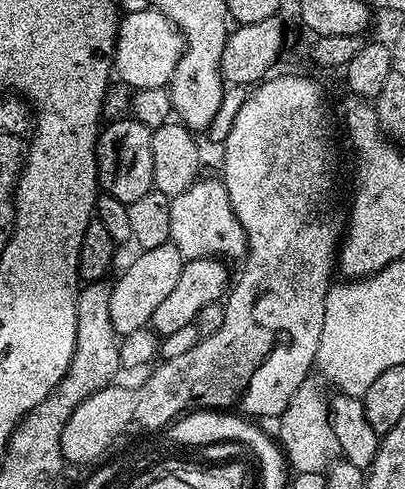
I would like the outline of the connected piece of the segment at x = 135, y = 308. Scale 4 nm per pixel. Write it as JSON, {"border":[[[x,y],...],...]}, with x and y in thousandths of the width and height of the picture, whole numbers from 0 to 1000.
{"border":[[[407,499],[395,505],[348,511],[343,526],[314,546],[291,577],[279,577],[272,595],[272,634],[277,669],[294,685],[346,677],[368,667],[375,636],[395,628],[395,618],[425,597],[430,581],[444,573],[454,530],[432,501]]]}

